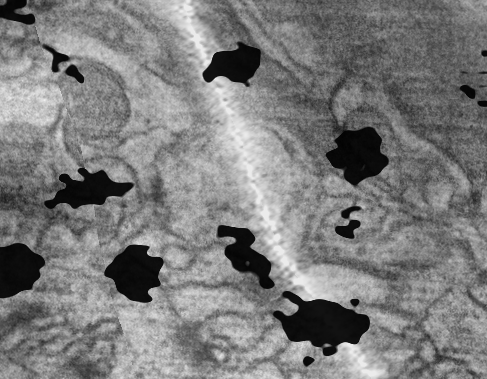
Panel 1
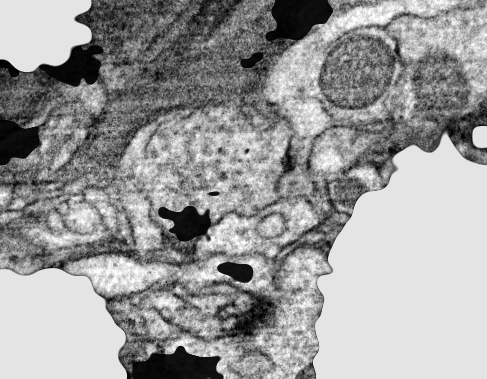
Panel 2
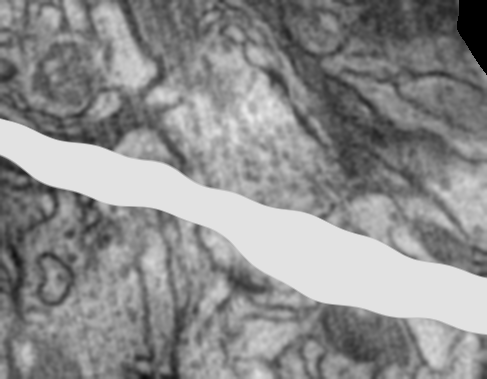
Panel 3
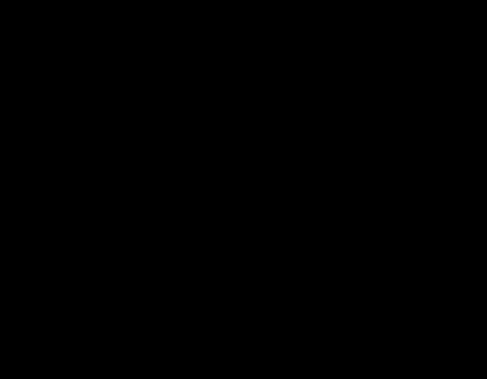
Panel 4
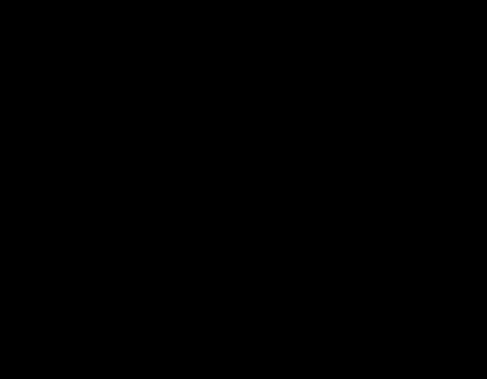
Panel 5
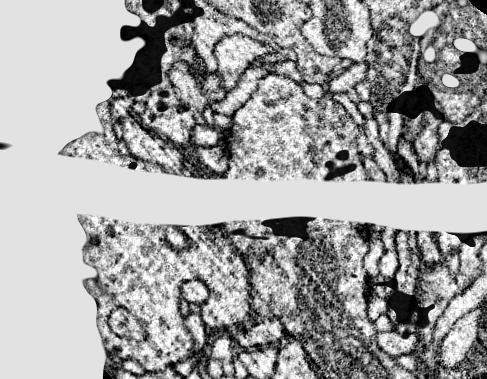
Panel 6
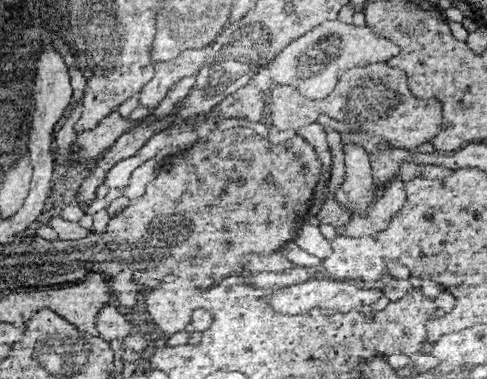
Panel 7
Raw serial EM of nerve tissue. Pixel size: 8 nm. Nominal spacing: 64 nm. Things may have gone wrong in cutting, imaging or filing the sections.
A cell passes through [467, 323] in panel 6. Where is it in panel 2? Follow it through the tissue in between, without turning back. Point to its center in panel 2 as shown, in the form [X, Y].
[0, 194]

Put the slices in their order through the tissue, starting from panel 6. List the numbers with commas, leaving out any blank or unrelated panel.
6, 7, 3, 1, 2

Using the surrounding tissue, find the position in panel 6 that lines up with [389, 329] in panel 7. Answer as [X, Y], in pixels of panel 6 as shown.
[91, 140]

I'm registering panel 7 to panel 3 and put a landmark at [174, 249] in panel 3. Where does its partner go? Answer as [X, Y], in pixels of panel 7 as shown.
[275, 279]

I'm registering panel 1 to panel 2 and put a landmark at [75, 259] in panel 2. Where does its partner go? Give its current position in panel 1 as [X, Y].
[361, 268]

